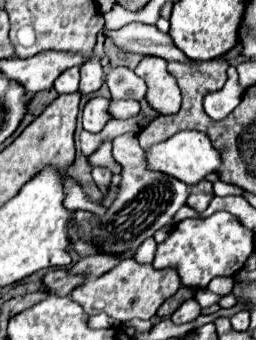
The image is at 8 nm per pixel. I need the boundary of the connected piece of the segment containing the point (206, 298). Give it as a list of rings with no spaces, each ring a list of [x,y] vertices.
[[[201,288],[201,290],[197,290],[197,292],[195,292],[195,296],[193,296],[193,298],[199,302],[199,306],[201,306],[201,308],[207,308],[207,306],[211,306],[211,304],[217,304],[217,300],[219,300],[221,296],[217,296],[217,294],[209,292],[207,288]]]

